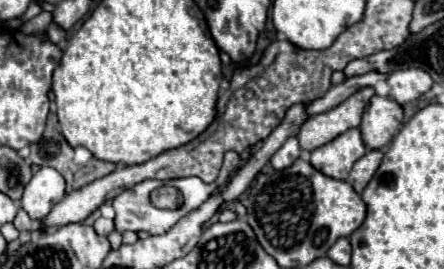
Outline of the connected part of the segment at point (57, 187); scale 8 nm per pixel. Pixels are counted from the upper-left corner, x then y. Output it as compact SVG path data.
M42 167L34 173L30 183L24 187L24 195L20 199L22 209L26 213L42 213L50 211L58 201L62 201L66 183L64 177L52 169L52 167Z

